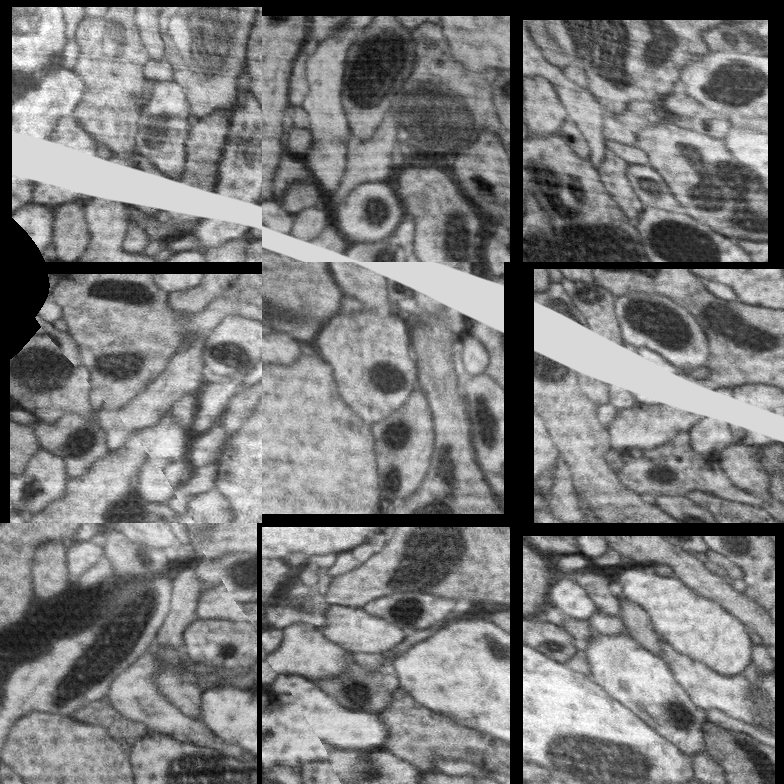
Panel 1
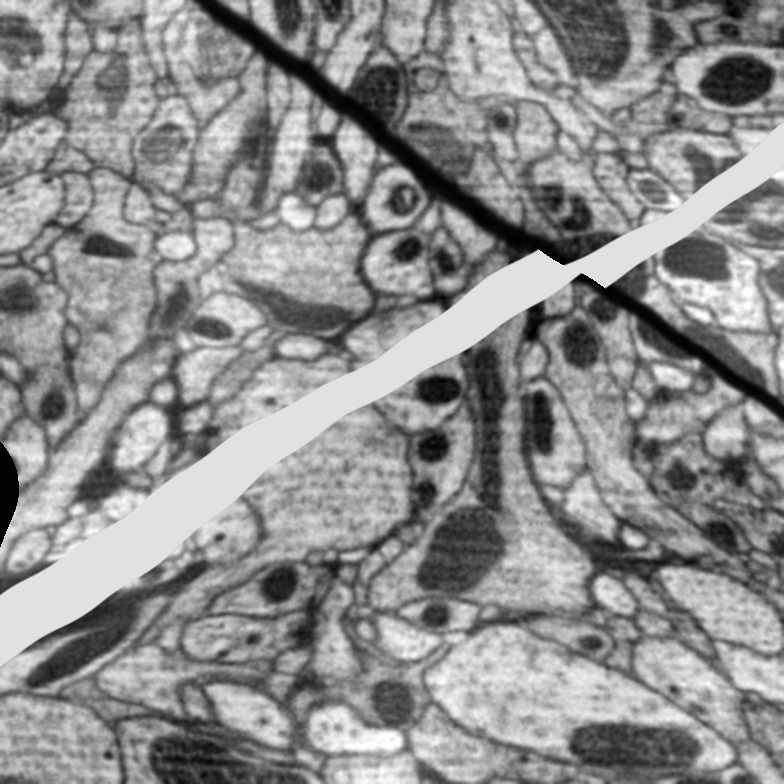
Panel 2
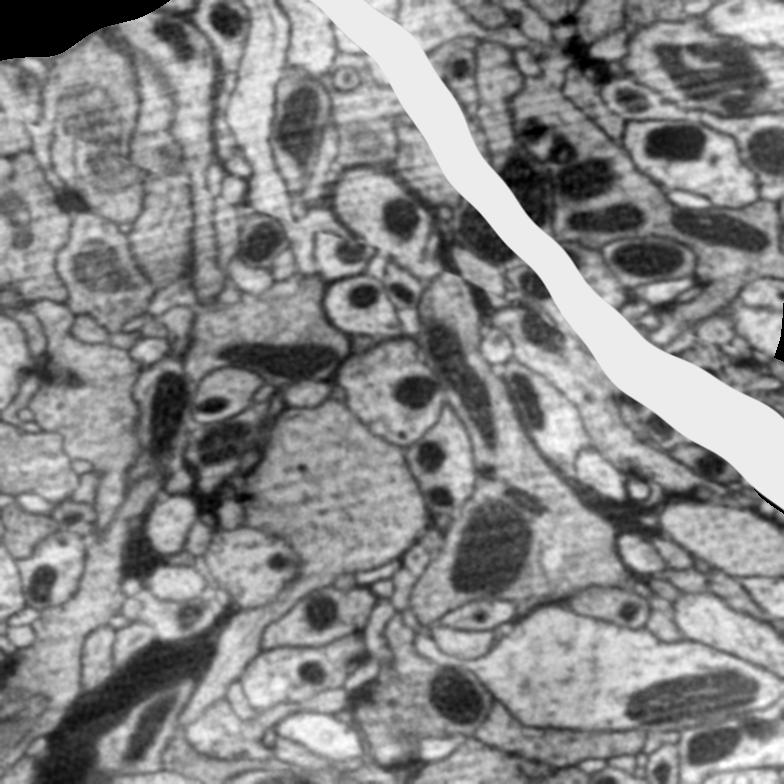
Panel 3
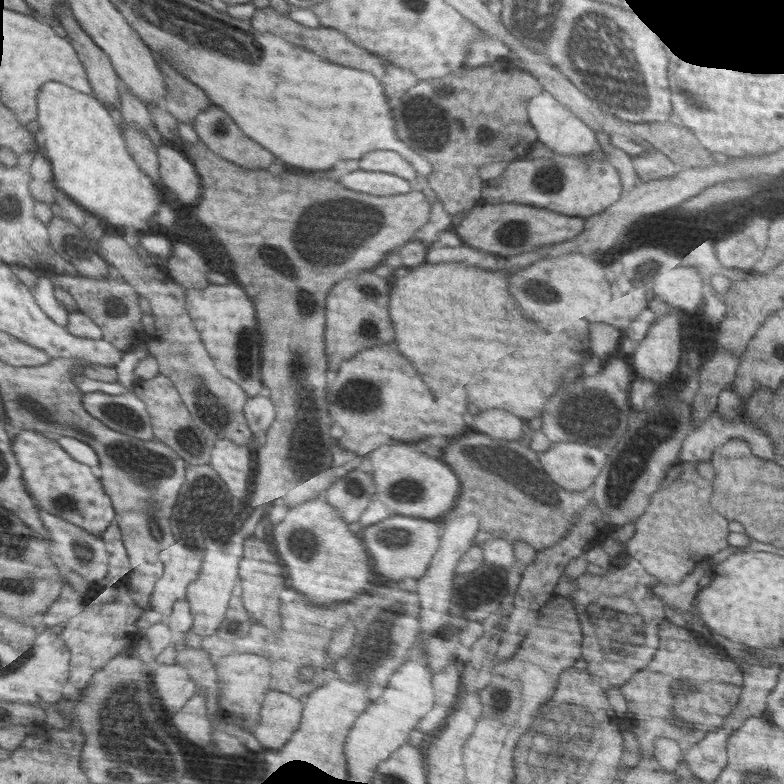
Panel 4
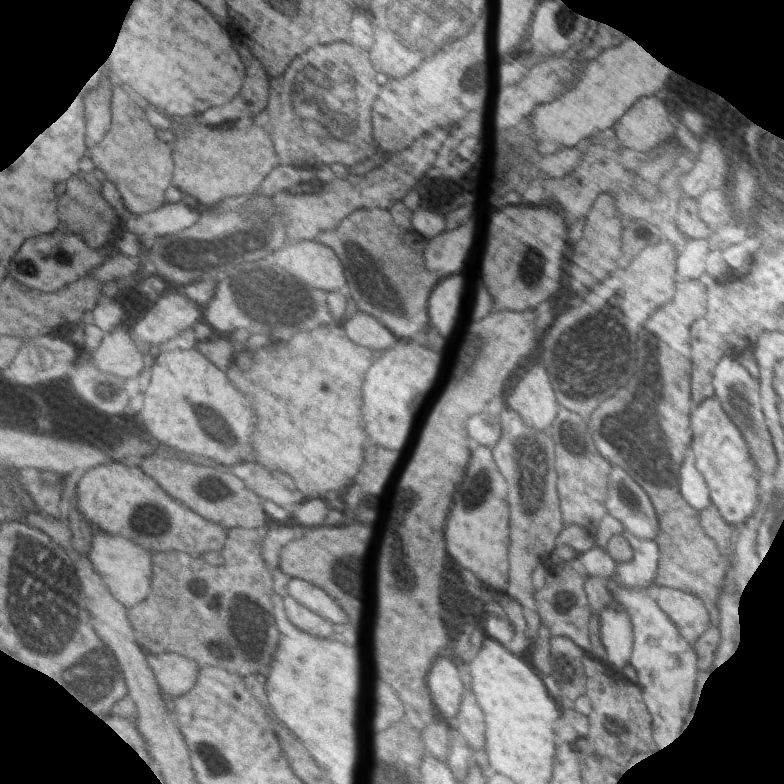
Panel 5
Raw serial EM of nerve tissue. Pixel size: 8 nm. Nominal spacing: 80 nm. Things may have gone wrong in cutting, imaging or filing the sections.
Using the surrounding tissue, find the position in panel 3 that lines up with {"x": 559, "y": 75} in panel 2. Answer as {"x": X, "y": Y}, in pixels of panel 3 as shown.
{"x": 508, "y": 2}

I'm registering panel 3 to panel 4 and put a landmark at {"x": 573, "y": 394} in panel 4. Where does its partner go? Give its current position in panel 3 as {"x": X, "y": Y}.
{"x": 250, "y": 453}

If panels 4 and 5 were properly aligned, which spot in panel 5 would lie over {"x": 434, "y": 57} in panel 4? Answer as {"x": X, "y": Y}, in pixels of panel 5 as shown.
{"x": 213, "y": 688}

